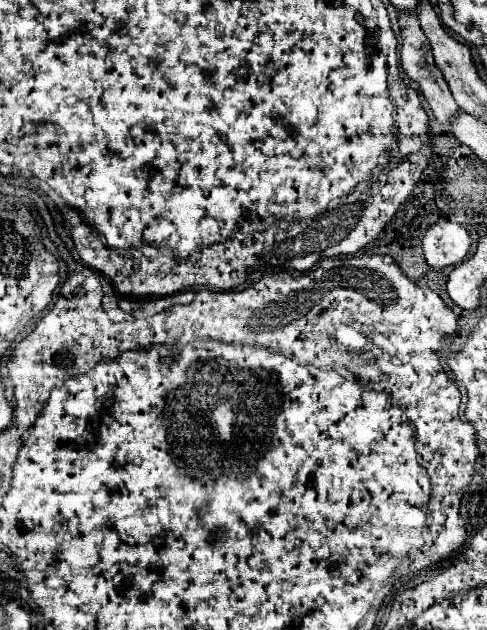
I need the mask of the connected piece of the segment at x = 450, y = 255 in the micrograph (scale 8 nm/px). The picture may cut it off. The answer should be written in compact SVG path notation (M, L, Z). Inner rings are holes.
M444 220L426 230L422 248L432 268L446 268L450 264L460 264L468 256L470 236L462 224Z

